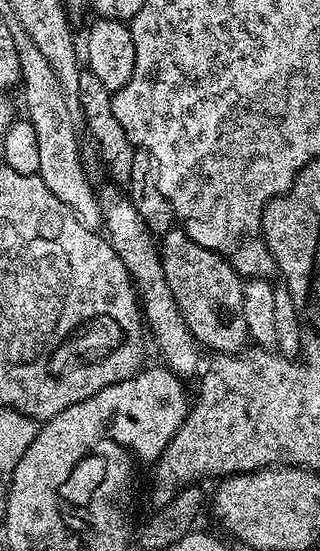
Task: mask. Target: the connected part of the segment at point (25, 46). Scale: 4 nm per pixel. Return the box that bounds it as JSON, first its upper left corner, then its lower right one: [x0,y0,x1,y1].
[16,35,102,228]

